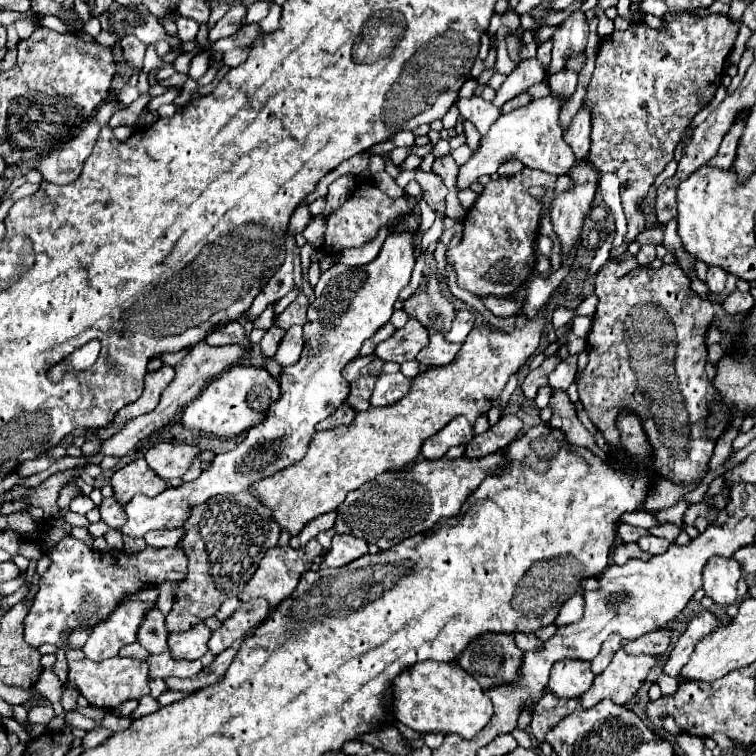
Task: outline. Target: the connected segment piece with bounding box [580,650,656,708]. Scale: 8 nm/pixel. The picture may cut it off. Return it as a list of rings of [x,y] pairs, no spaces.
[[[618,650],[608,668],[594,678],[592,688],[580,696],[582,708],[592,708],[604,698],[610,698],[614,704],[626,704],[642,686],[654,664],[654,656],[632,656]]]

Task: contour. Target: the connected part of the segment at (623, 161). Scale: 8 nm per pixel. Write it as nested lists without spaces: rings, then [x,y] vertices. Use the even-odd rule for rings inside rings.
[[[682,14],[662,30],[652,30],[646,22],[634,22],[624,32],[614,30],[610,36],[602,38],[596,68],[584,96],[584,106],[592,114],[592,148],[588,160],[598,172],[614,172],[620,178],[620,196],[628,220],[626,242],[634,242],[636,236],[646,230],[642,200],[646,198],[656,176],[674,158],[674,148],[696,112],[700,112],[718,90],[722,68],[734,48],[738,30],[740,22],[734,22],[724,14],[712,14],[708,18]]]

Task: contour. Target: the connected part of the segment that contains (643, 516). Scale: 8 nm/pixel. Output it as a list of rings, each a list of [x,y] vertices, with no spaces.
[[[644,511],[625,513],[621,516],[620,521],[622,523],[630,524],[632,526],[643,527],[646,529],[664,524],[657,520],[650,513]]]

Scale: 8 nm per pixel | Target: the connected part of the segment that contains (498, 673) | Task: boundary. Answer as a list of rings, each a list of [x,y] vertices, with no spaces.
[[[486,634],[476,638],[458,658],[458,664],[472,674],[482,688],[490,690],[514,682],[520,676],[524,652],[514,644],[512,634]]]

